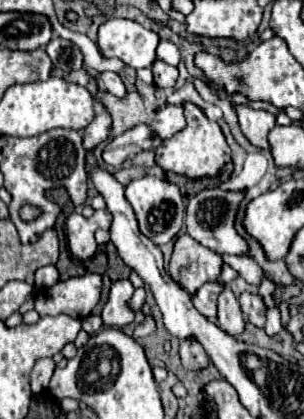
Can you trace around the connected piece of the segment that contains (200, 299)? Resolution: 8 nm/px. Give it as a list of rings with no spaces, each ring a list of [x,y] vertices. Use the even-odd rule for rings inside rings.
[[[205,283],[197,289],[195,295],[191,295],[195,309],[205,315],[207,319],[217,317],[217,295],[221,293],[221,283]]]

